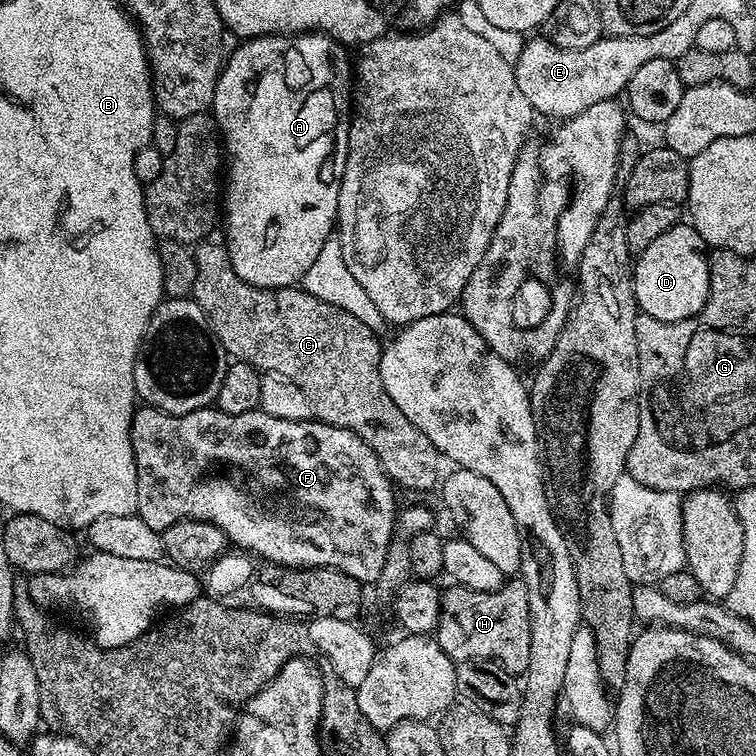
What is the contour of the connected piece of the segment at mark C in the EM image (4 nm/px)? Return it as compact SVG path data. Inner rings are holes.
M201 242L195 245L198 278L194 278L194 290L192 291L191 299L195 300L196 305L202 310L202 314L206 314L208 324L214 330L220 345L228 351L229 357L232 360L241 360L247 364L252 364L255 368L259 368L261 373L277 372L278 374L286 374L286 378L290 378L290 382L294 382L300 387L302 394L306 394L306 398L310 398L310 406L315 419L321 420L324 424L333 424L358 434L358 438L362 438L362 442L366 442L370 446L370 450L374 450L374 454L380 459L380 465L384 467L384 473L386 473L393 485L399 486L401 489L403 489L402 487L409 488L412 492L424 492L427 488L432 487L432 489L435 489L438 484L436 471L439 470L440 464L442 465L442 457L430 442L430 438L426 438L426 434L422 434L422 430L418 430L418 426L414 426L414 422L410 422L410 418L406 418L406 414L402 414L402 410L398 410L398 406L394 406L394 402L390 402L390 394L386 394L386 386L382 386L382 378L380 377L382 344L381 341L376 341L379 340L377 333L372 332L370 326L362 326L362 322L358 322L358 318L354 318L354 314L346 314L346 310L338 310L338 306L330 306L330 302L322 302L322 298L314 298L314 294L305 292L303 287L259 288L253 284L248 284L242 278L238 278L234 266L230 262L227 247L223 243L212 243Z

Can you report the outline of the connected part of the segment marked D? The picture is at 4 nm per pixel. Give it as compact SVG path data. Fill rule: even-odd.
M691 223L674 225L635 257L632 285L637 309L658 322L682 322L702 310L708 301L710 252Z

